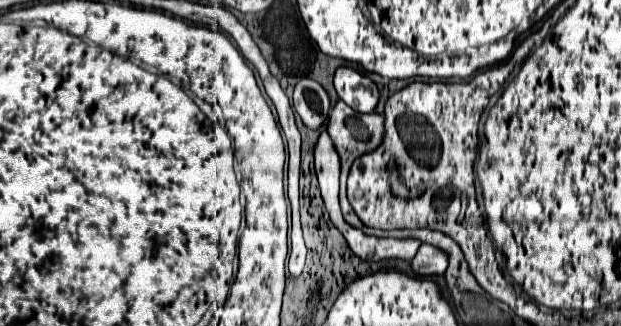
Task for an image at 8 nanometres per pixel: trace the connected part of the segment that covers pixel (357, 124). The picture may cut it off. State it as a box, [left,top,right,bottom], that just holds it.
[326,101,384,157]

